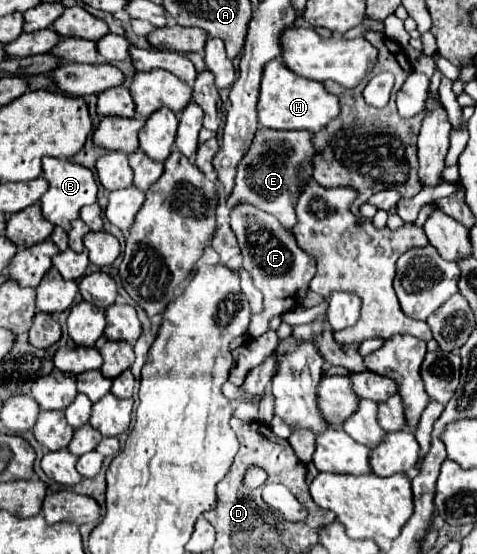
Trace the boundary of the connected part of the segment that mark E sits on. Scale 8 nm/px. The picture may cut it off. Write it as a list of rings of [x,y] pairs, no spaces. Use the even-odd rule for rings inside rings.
[[[265,127],[259,129],[249,153],[245,153],[241,165],[237,167],[235,187],[227,205],[233,207],[237,201],[251,201],[251,205],[273,213],[281,221],[281,225],[293,229],[293,221],[297,221],[293,205],[297,203],[297,193],[301,193],[305,179],[311,175],[313,169],[311,137],[313,135],[305,131],[275,131]]]

